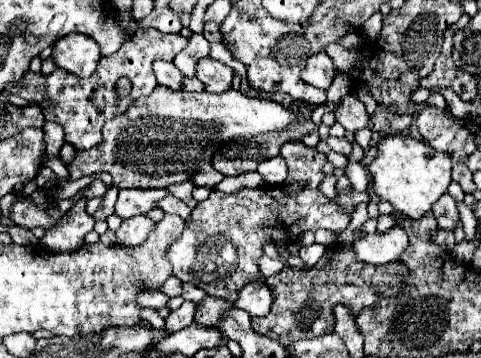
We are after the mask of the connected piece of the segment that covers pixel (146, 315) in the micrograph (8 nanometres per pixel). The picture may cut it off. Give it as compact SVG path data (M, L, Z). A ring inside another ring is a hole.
M142 309L140 312L140 317L147 320L154 328L164 328L165 320L161 318L158 312L154 309Z

